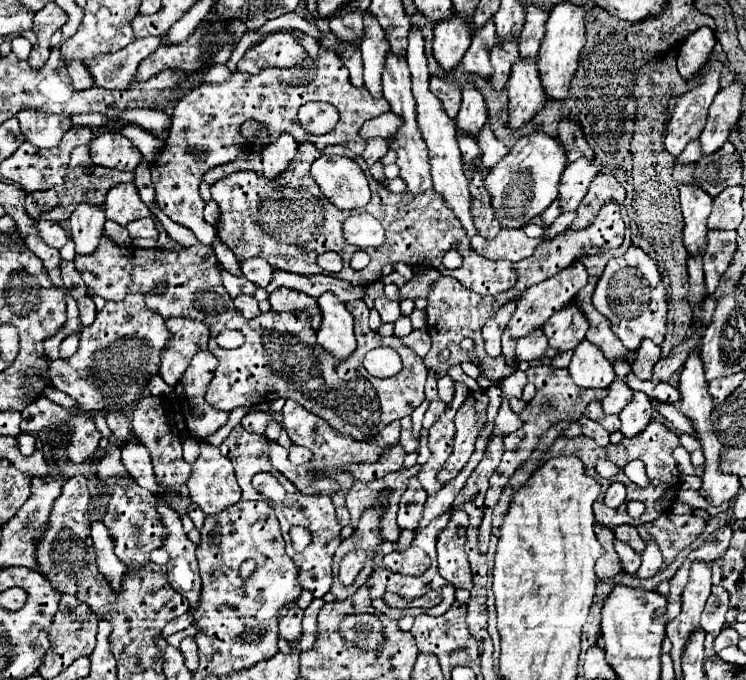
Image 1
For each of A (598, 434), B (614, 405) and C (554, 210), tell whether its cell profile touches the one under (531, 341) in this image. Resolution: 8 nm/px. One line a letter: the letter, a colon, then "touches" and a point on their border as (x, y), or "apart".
A: apart
B: apart
C: apart

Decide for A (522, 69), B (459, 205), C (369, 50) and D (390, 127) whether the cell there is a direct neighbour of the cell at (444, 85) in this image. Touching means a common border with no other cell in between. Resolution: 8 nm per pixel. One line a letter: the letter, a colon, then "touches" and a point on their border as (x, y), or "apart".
A: apart
B: touches (439, 100)
C: apart
D: apart

